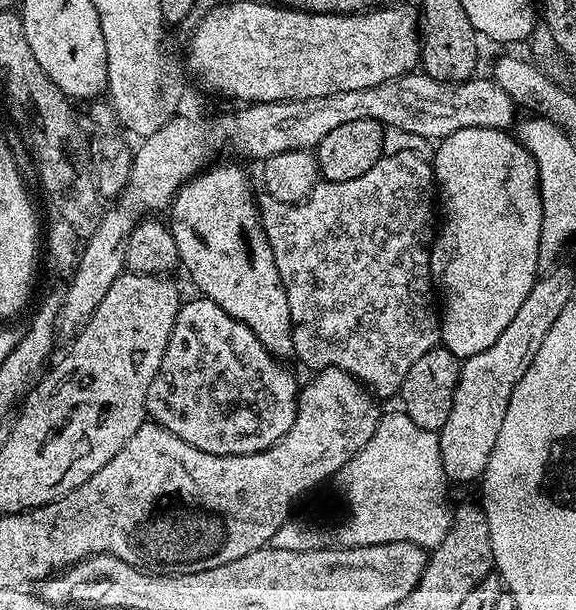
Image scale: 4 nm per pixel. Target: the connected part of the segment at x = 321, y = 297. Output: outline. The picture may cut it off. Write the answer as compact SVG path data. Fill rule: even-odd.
M415 152L383 155L368 170L368 174L360 174L360 178L348 178L348 182L332 182L322 180L310 195L298 204L285 204L265 194L257 197L258 218L262 221L262 229L272 246L272 258L276 258L276 270L280 270L280 278L284 282L284 290L288 294L288 314L292 314L292 344L294 356L310 370L320 368L339 368L355 376L375 397L399 395L408 370L428 350L440 344L440 312L436 307L436 289L430 276L430 245L436 235L436 181L431 161Z

